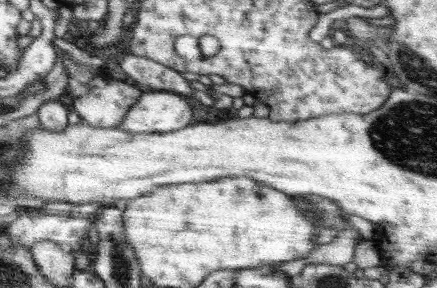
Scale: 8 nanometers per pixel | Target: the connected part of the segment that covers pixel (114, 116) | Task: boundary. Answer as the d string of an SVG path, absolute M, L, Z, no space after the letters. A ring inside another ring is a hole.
M112 76L103 81L101 86L89 89L89 92L74 100L72 106L83 122L98 128L116 128L117 124L124 122L125 115L137 104L137 100L144 94L125 81L115 80Z

